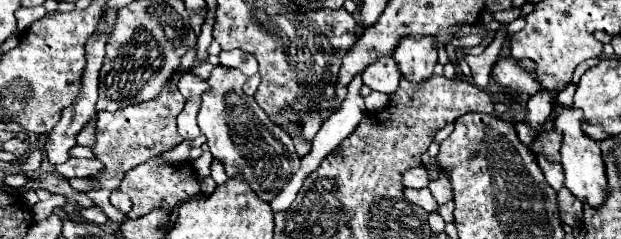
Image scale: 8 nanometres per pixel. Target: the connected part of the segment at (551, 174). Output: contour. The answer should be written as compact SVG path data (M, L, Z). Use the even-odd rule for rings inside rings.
M536 157L546 181L550 187L554 187L556 191L560 191L564 187L564 173L562 173L562 165L556 163L556 165L548 165L548 161L544 161L542 157Z

